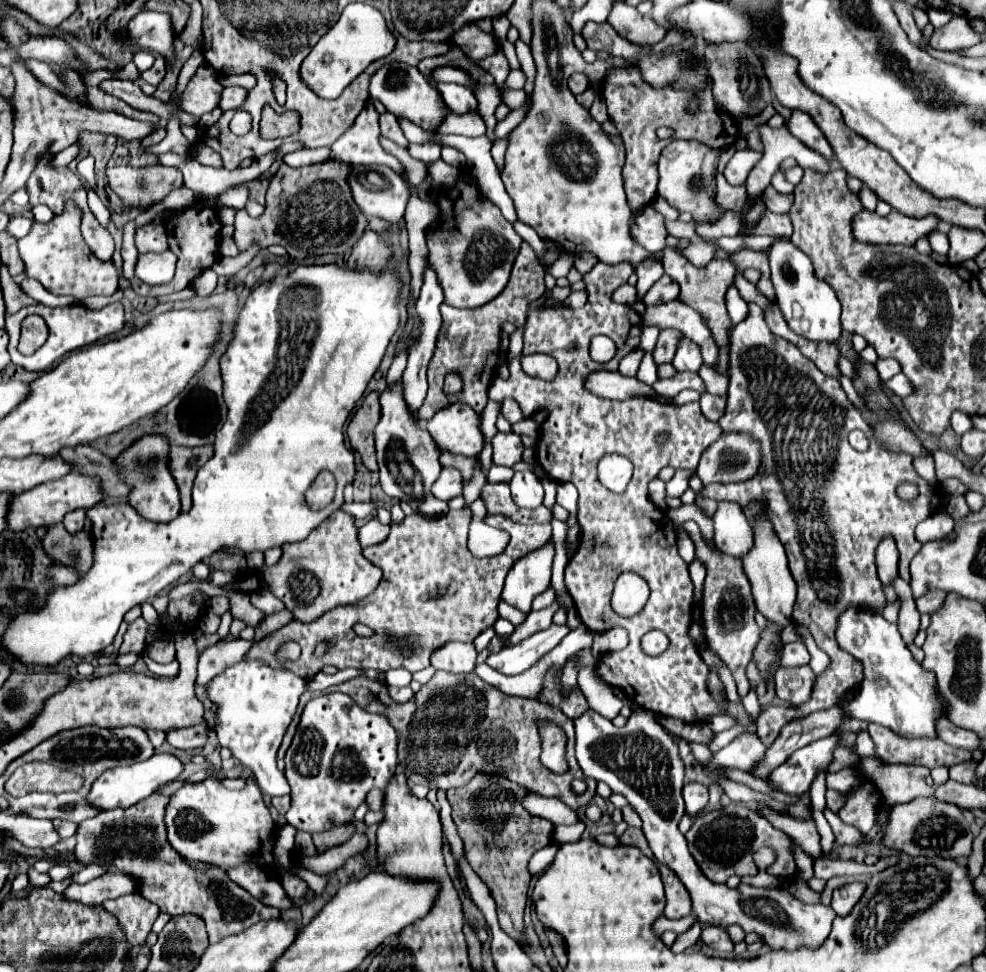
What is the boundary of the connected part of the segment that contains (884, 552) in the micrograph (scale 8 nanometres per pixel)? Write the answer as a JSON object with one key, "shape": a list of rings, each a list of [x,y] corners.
{"shape":[[[886,536],[876,550],[876,566],[882,586],[890,586],[898,578],[898,548],[890,536]]]}

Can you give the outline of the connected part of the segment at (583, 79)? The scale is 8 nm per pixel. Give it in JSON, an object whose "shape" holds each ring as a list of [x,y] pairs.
{"shape":[[[578,72],[578,74],[572,74],[570,76],[570,90],[574,92],[574,94],[582,94],[584,90],[588,90],[590,88],[590,78],[586,76],[586,74],[582,74],[582,72]]]}

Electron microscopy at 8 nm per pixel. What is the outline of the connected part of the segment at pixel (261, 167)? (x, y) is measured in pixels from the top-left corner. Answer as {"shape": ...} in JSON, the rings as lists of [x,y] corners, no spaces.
{"shape":[[[272,150],[272,152],[264,154],[260,160],[254,160],[254,164],[248,168],[242,168],[242,170],[224,170],[222,168],[222,170],[218,170],[218,168],[202,166],[196,160],[186,160],[184,156],[178,156],[172,152],[158,156],[160,164],[178,168],[182,172],[184,186],[196,190],[202,196],[218,196],[230,184],[258,178],[262,172],[266,172],[276,162],[276,158],[278,158],[278,150]]]}

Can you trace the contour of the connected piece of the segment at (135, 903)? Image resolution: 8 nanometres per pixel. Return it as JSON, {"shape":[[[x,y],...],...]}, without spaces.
{"shape":[[[126,894],[116,900],[106,900],[102,906],[116,916],[118,926],[124,930],[130,944],[144,944],[154,920],[158,918],[158,906],[140,894]]]}

